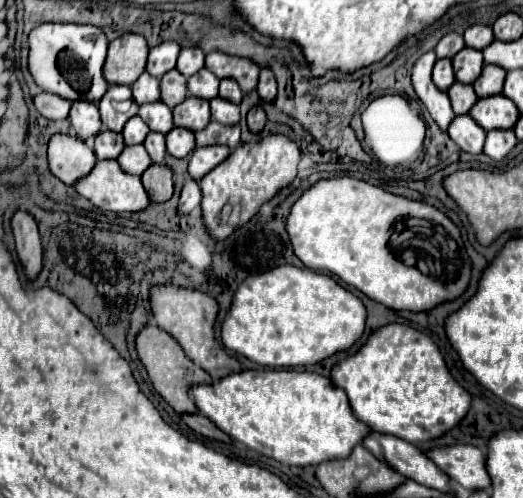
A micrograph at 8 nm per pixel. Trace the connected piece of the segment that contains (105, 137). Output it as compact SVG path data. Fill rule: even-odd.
M100 131L94 139L94 153L98 159L116 159L124 147L124 139L114 131Z

